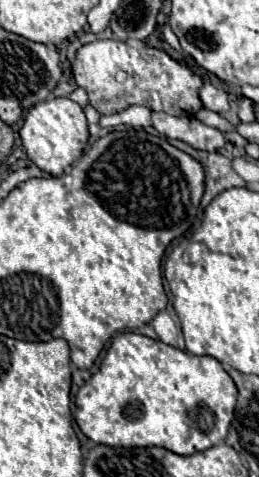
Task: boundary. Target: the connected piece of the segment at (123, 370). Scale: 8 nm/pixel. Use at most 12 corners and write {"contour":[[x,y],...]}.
{"contour":[[118,334],[76,394],[96,444],[220,444],[236,386],[212,356]]}

